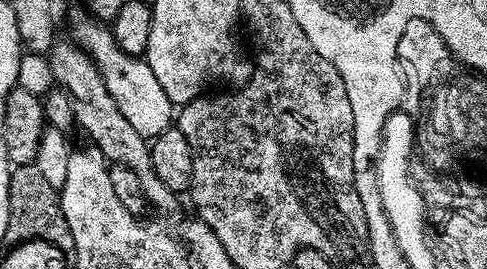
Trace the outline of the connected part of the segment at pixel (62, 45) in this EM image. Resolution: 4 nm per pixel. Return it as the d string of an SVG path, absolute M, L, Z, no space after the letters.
M56 40L54 46L48 51L47 60L50 65L52 80L65 90L71 99L72 111L75 123L89 135L88 139L108 164L117 163L132 169L133 173L140 178L141 189L146 195L148 204L159 211L175 211L179 207L176 199L178 194L169 189L153 165L152 153L148 140L143 135L137 133L117 106L117 101L106 88L104 78L89 56L78 47L72 40Z

